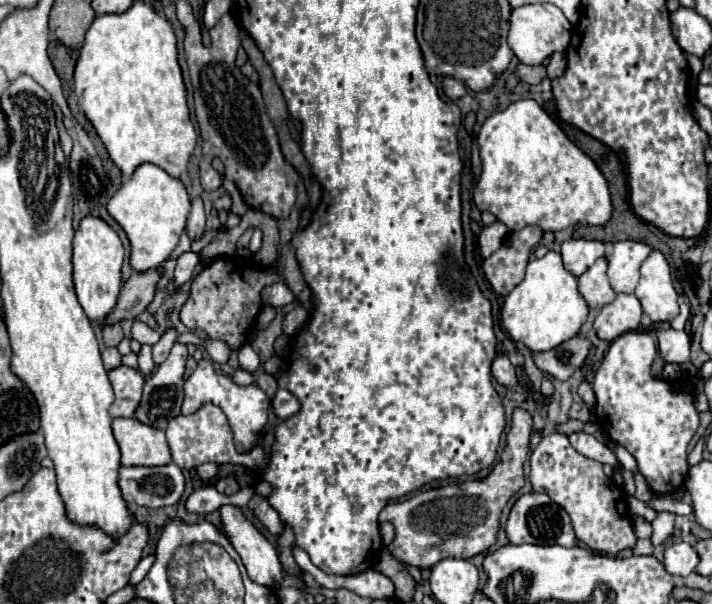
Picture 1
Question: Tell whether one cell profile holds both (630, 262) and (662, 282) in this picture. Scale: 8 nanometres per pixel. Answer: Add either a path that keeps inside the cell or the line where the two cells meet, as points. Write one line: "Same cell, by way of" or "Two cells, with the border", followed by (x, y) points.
Two cells, with the border (635, 293), (635, 289), (640, 279), (639, 269), (642, 263), (645, 261), (645, 259), (652, 253), (653, 249)

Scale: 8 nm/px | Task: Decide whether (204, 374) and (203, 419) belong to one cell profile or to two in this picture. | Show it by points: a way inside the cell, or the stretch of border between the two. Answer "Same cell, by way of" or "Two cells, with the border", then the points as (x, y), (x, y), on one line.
Two cells, with the border (181, 415), (191, 416), (198, 412), (204, 404), (210, 403), (220, 407), (231, 426), (234, 446), (239, 453)

